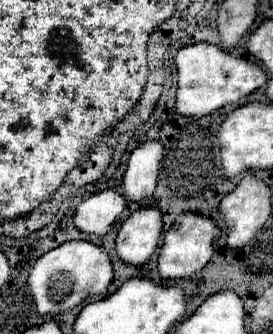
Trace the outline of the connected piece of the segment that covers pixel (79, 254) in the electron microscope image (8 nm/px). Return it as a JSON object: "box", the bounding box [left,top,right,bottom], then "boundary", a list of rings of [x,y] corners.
{"box":[29,240,113,316],"boundary":[[[87,240],[65,242],[41,258],[37,258],[29,274],[29,292],[37,306],[39,316],[57,316],[81,304],[91,296],[103,296],[113,280],[113,264],[103,246],[97,246]]]}

